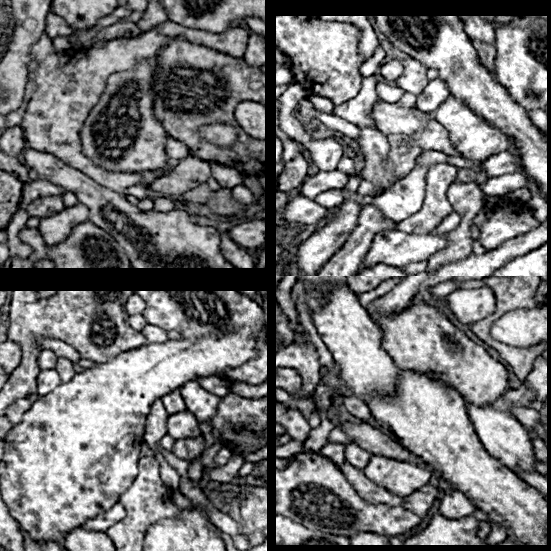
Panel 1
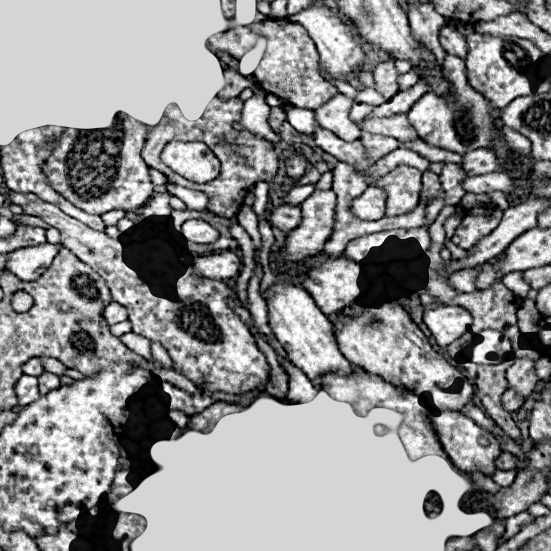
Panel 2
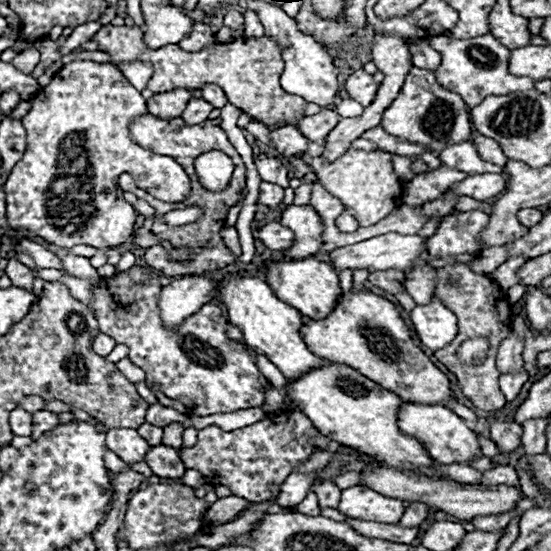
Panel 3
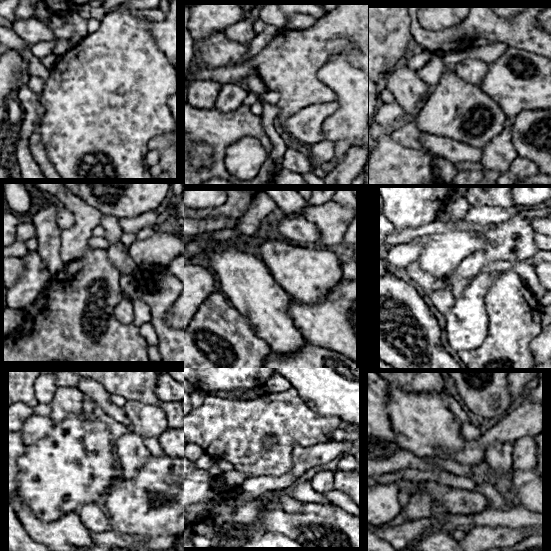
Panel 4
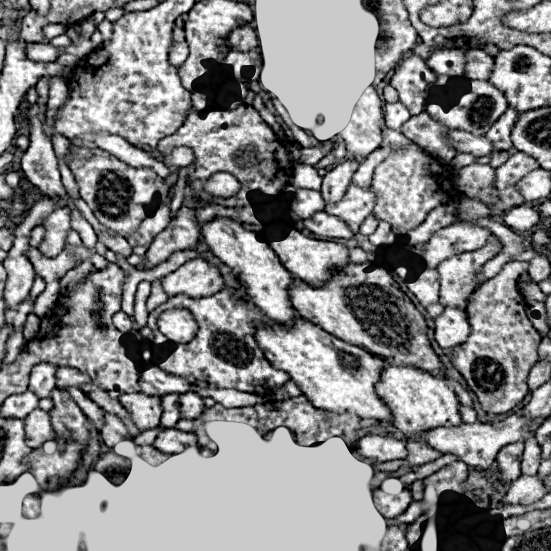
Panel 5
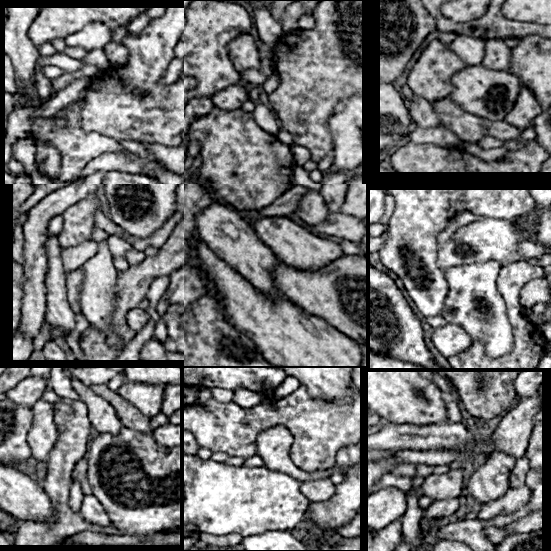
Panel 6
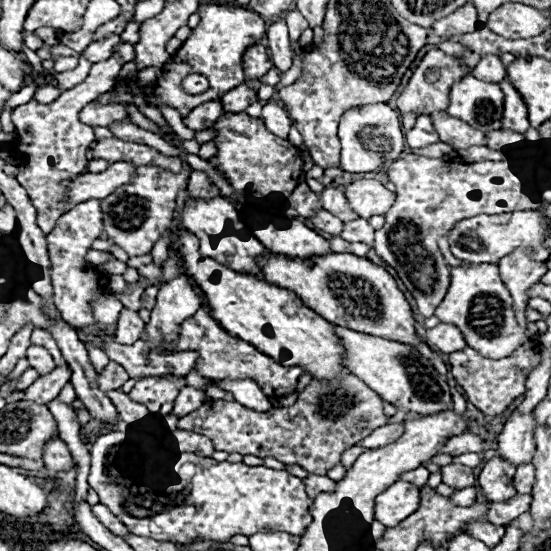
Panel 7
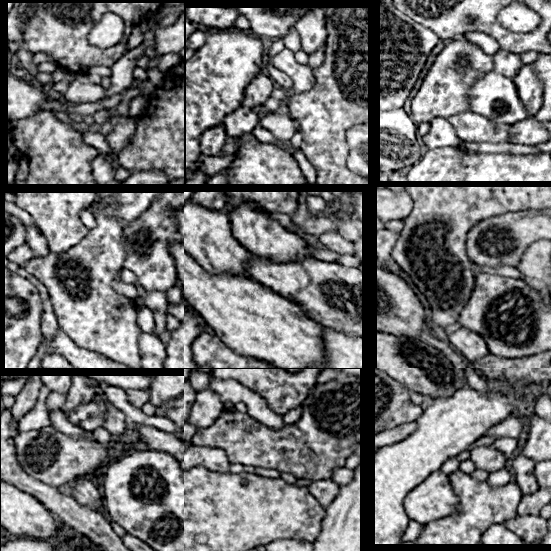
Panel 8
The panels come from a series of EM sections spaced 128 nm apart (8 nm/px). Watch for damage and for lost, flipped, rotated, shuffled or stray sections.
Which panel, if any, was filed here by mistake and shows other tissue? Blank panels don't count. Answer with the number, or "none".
none

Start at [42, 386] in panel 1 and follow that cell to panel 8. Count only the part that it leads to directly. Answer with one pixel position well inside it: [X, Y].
[58, 381]

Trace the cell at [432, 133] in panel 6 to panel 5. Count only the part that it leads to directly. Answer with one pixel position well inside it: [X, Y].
[365, 172]

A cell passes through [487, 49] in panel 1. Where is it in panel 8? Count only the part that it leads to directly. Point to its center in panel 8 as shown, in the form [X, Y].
[496, 95]

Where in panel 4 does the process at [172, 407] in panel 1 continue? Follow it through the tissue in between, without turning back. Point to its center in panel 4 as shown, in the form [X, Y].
[176, 414]

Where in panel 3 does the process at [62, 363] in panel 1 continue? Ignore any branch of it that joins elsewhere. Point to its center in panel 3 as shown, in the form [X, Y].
[41, 422]

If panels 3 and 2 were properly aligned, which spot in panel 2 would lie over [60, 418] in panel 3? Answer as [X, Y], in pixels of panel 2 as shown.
[70, 386]

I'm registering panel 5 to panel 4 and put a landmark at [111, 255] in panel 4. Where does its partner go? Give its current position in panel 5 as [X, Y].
[108, 262]

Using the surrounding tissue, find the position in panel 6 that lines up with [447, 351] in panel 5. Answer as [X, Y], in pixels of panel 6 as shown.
[449, 356]

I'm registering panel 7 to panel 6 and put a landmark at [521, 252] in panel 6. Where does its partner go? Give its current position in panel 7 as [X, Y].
[519, 247]

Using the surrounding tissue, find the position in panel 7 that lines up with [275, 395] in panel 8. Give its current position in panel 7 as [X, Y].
[268, 385]

